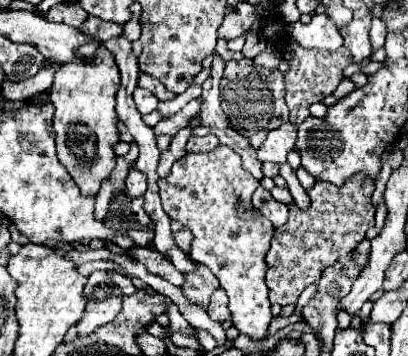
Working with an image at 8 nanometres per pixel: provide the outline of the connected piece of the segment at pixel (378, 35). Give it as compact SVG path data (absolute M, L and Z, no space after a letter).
M373 17L373 25L371 25L371 31L369 31L373 49L381 49L381 47L383 47L383 43L385 43L385 33L387 33L387 31L385 31L385 23L383 23L381 19Z

